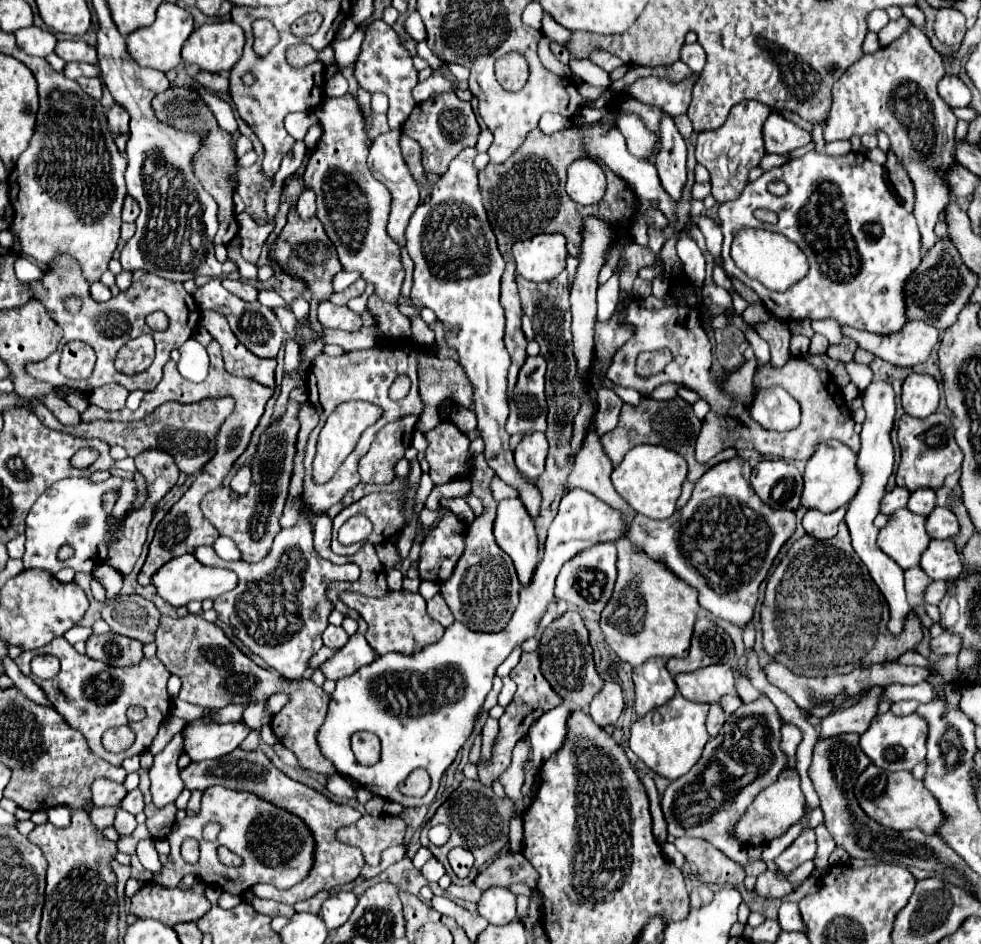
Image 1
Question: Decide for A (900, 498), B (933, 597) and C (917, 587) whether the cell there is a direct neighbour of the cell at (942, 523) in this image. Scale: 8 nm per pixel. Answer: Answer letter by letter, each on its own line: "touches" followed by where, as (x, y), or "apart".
A: apart
B: apart
C: apart

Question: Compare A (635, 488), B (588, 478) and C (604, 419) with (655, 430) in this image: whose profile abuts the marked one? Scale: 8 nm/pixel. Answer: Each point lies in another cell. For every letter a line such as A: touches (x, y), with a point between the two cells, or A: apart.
A: touches (661, 445)
B: touches (604, 453)
C: touches (617, 422)

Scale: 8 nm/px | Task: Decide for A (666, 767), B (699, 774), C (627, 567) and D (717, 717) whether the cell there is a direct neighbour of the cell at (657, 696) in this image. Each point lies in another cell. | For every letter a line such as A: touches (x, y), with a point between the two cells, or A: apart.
A: touches (657, 706)
B: apart
C: touches (659, 657)
D: apart

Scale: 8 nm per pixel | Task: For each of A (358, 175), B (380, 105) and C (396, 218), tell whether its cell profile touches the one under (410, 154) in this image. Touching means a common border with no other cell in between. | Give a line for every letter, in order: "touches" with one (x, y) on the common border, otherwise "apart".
A: apart
B: apart
C: touches (405, 161)

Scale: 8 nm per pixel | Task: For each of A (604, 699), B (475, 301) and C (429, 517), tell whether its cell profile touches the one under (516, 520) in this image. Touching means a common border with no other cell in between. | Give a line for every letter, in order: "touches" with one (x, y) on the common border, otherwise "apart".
A: apart
B: touches (525, 508)
C: apart

